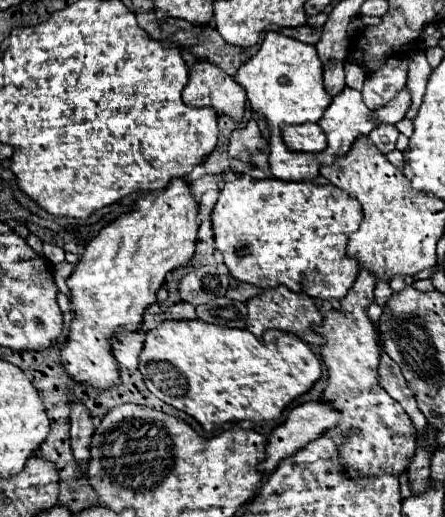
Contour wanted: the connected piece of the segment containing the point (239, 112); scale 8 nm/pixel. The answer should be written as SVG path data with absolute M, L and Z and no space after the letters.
M198 61L190 69L188 85L182 93L182 101L188 107L212 107L220 115L228 115L236 123L244 117L246 93L242 87L220 67Z

